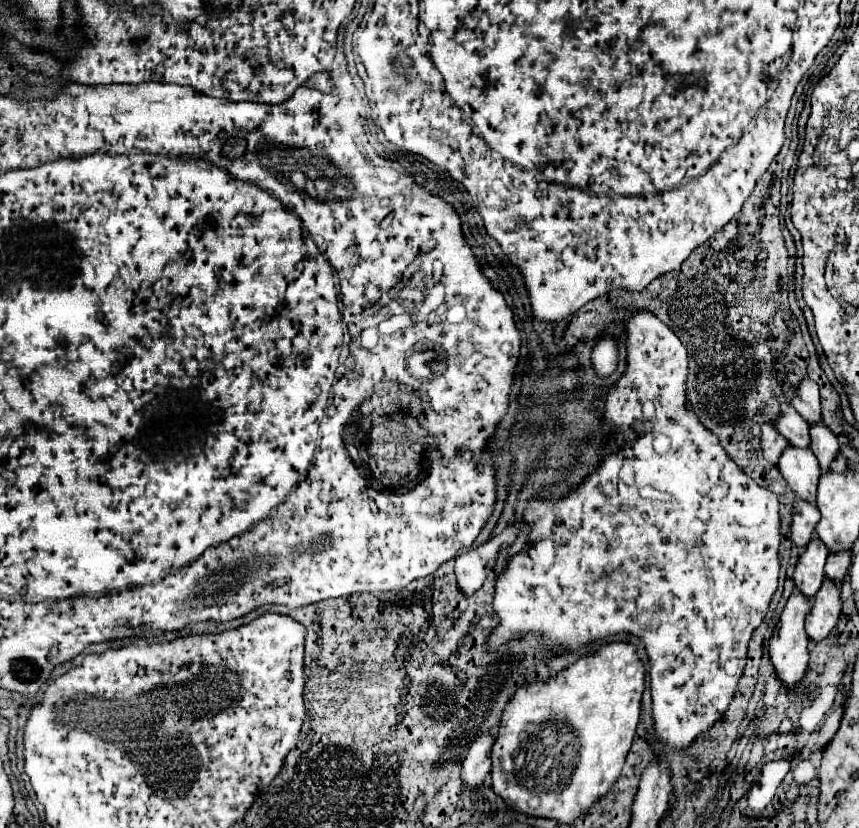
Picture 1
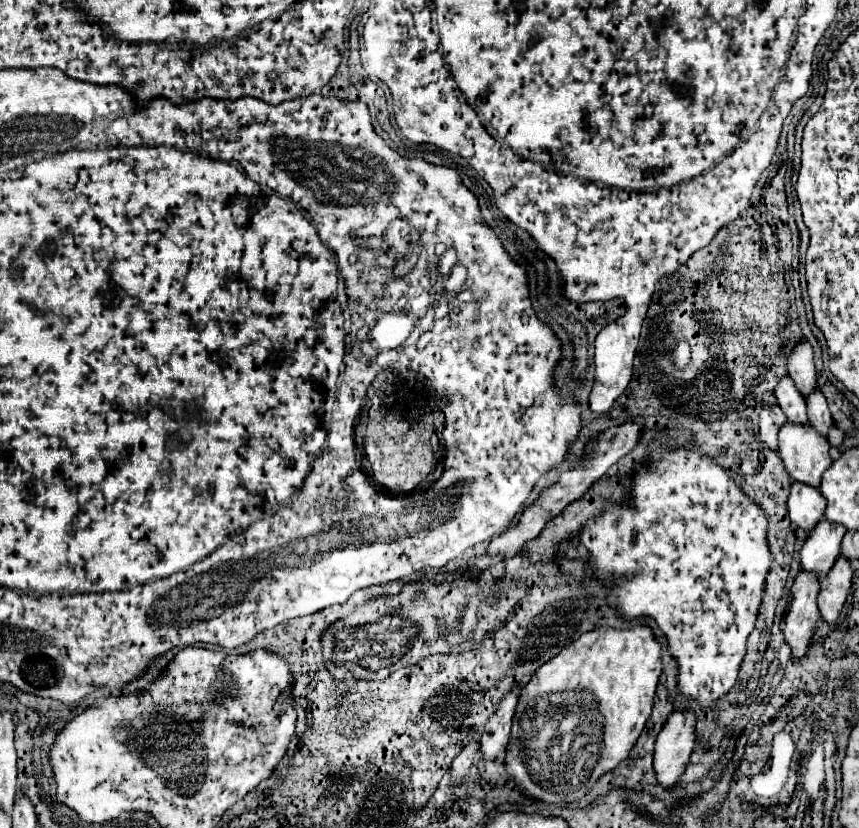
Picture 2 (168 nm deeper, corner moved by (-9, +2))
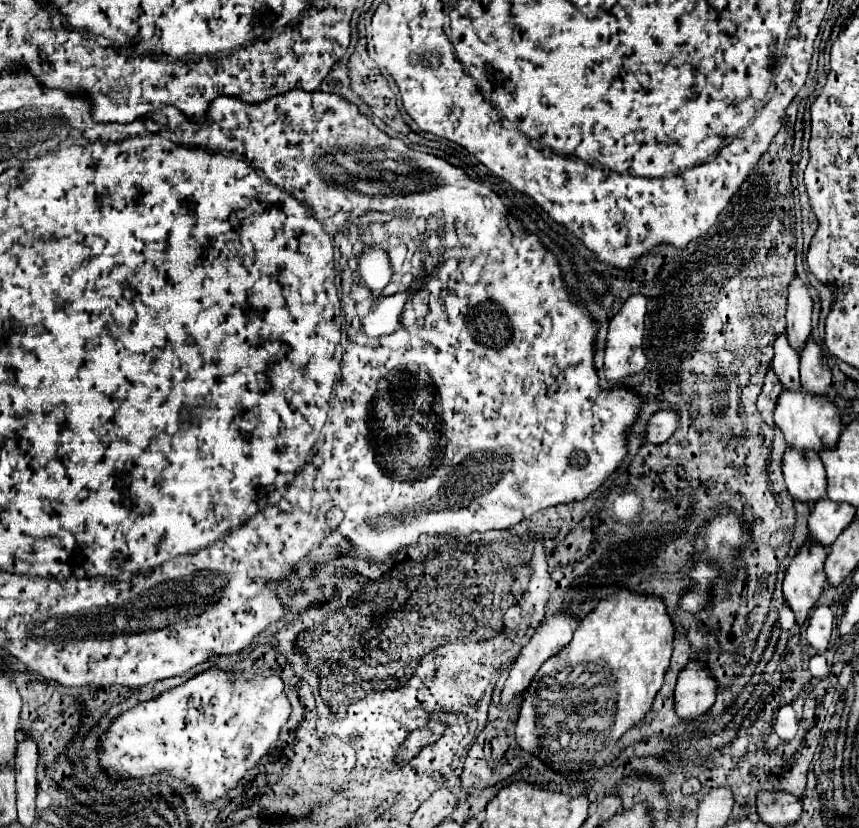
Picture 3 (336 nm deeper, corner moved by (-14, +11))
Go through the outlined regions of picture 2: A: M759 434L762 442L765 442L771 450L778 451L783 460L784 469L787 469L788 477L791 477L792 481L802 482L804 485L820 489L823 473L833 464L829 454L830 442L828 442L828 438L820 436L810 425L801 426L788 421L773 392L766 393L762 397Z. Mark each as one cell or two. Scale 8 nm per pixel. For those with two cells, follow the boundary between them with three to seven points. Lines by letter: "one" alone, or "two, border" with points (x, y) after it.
A: two, border (788, 421), (778, 432), (778, 450)

